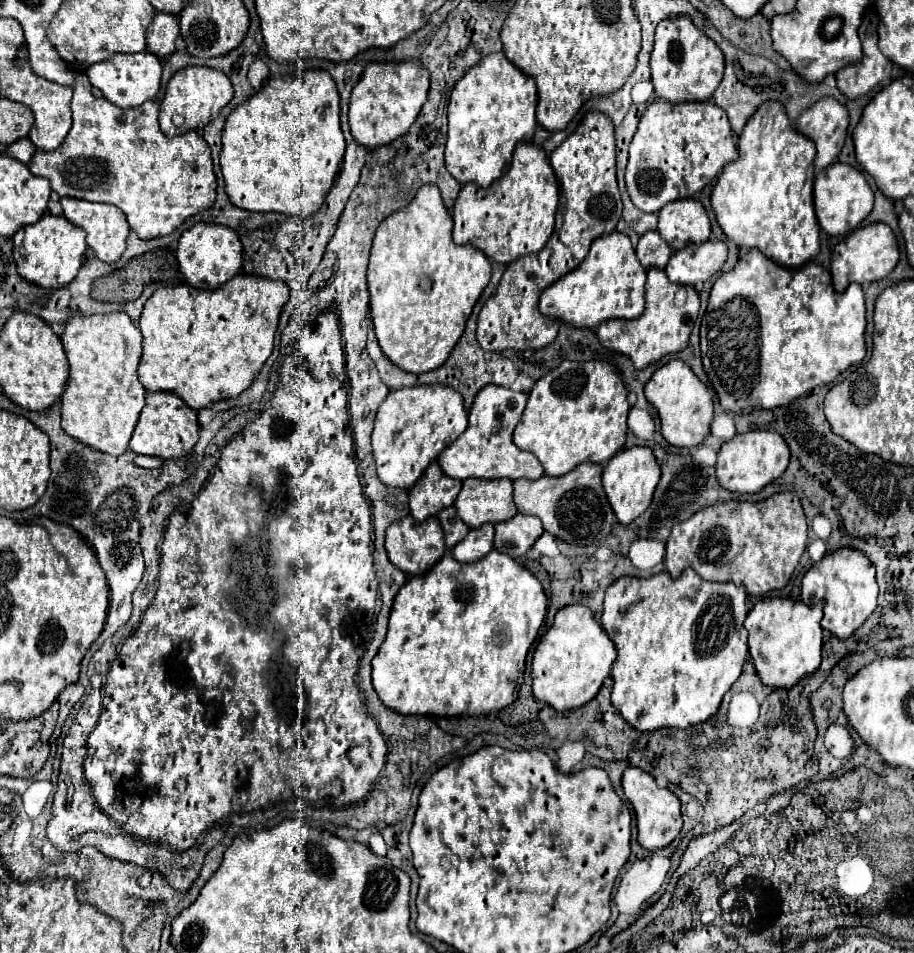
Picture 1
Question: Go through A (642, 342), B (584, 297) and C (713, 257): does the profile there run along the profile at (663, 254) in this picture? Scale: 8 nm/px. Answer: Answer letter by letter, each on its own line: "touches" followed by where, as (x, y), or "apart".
A: touches (655, 267)
B: touches (638, 259)
C: touches (668, 260)

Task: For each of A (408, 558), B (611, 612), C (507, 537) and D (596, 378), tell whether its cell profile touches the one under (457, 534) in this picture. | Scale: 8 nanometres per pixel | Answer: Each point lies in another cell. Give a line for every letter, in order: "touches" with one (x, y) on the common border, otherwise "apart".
A: touches (442, 533)
B: apart
C: apart
D: apart

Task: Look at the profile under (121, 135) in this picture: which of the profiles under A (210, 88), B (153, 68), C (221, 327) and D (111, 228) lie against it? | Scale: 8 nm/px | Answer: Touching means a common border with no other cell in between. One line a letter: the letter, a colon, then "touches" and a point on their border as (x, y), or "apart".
A: touches (164, 132)
B: touches (127, 107)
C: apart
D: touches (104, 203)

